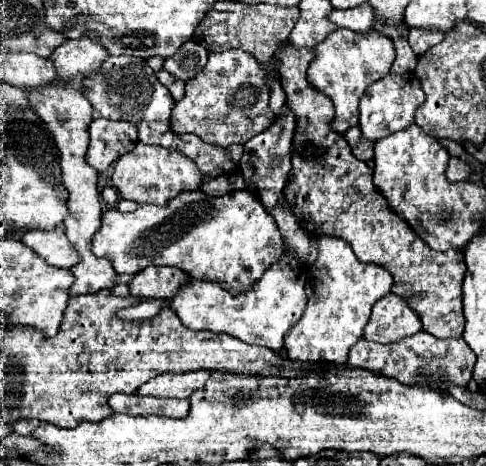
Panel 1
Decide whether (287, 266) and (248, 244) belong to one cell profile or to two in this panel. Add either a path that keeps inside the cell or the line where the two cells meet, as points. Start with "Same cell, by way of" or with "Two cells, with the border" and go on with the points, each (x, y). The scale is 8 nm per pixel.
Two cells, with the border (248, 290), (252, 290), (255, 282), (258, 282), (262, 275), (275, 262), (278, 262), (279, 258), (283, 257), (286, 247)

